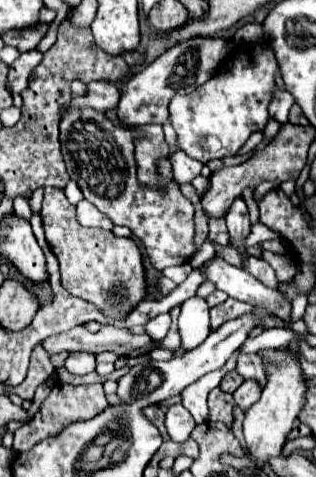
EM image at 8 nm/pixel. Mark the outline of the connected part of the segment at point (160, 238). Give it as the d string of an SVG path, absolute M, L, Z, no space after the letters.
M74 107L74 111L68 111L60 121L62 155L70 179L76 181L84 197L108 215L114 225L126 225L142 241L154 269L162 271L168 265L186 263L196 253L194 207L174 181L172 163L168 159L158 163L164 191L138 183L134 139L138 139L138 133L116 127L102 111L88 107Z

